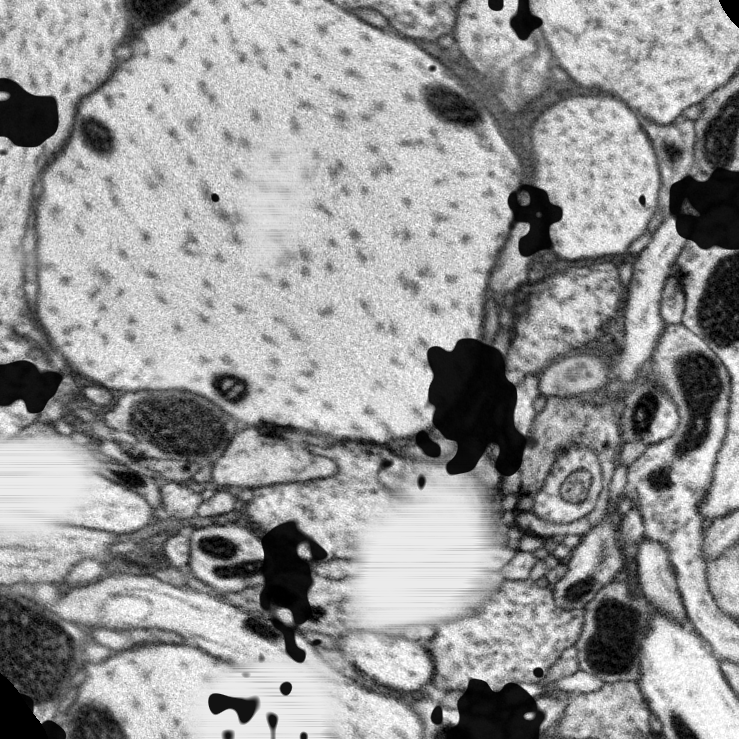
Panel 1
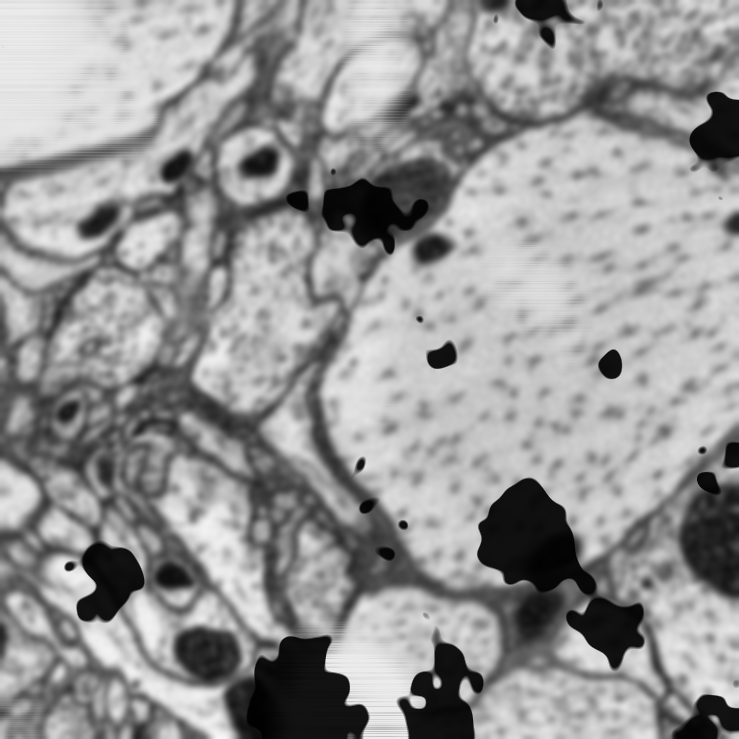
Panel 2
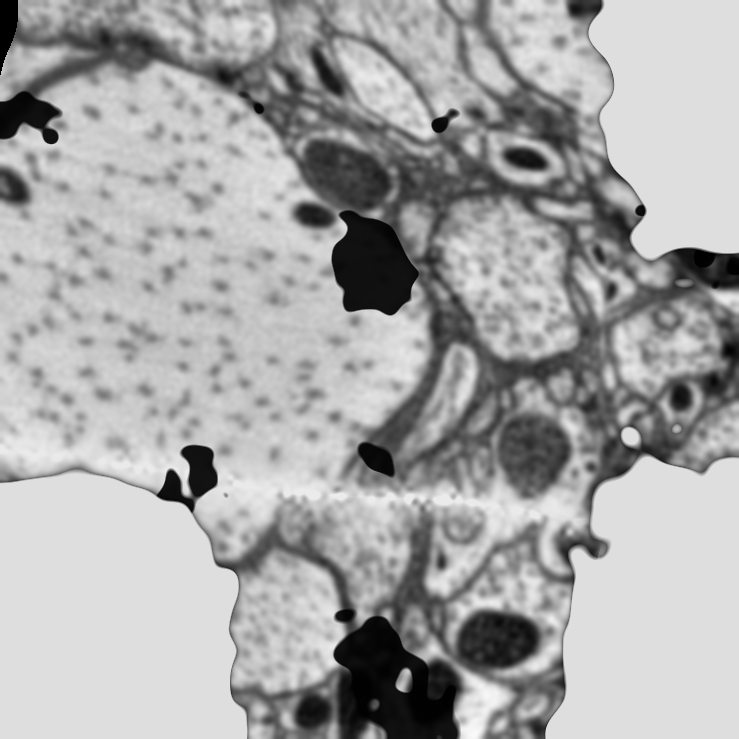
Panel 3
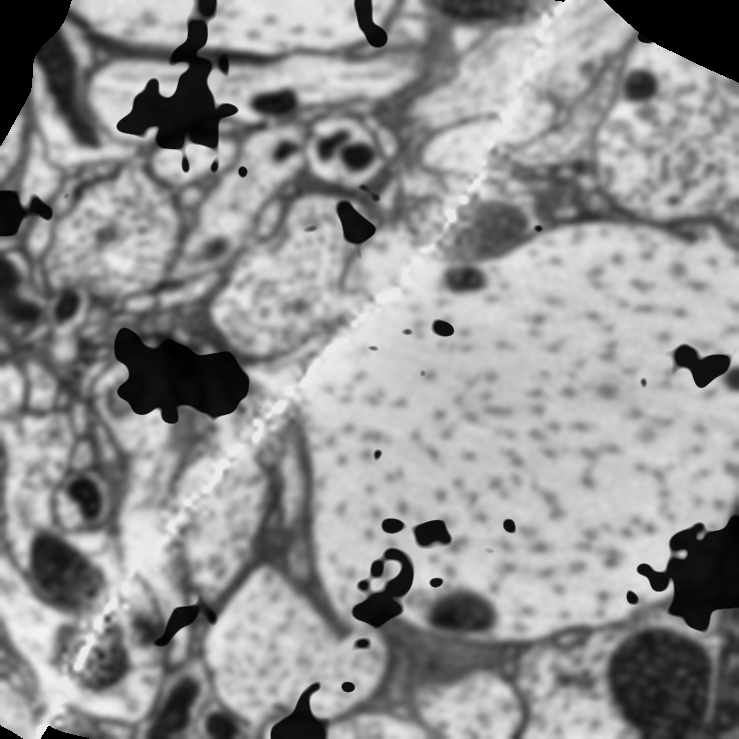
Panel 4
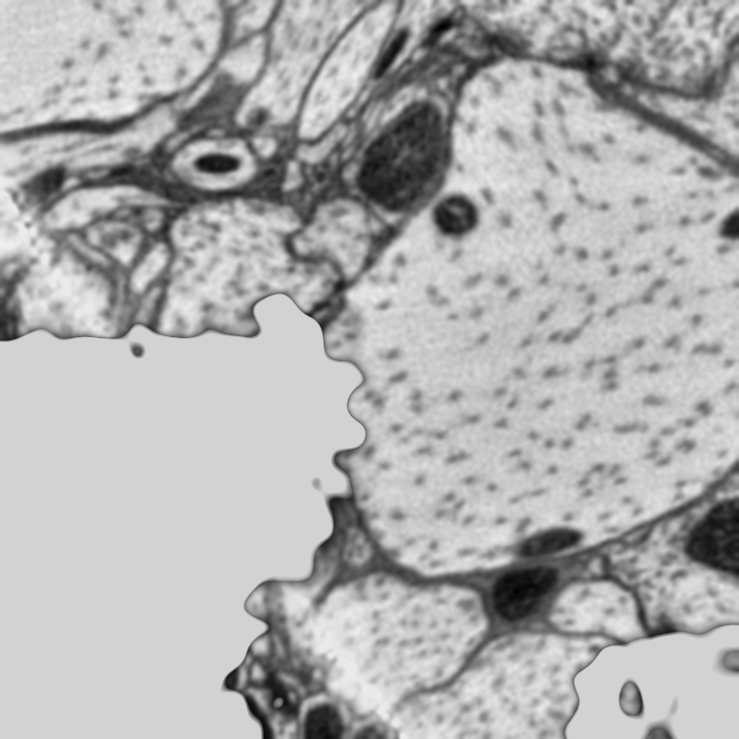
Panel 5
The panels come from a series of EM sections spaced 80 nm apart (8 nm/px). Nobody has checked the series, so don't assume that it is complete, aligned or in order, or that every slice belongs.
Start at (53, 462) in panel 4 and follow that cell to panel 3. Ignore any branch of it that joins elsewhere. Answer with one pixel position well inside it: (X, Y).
(516, 628)

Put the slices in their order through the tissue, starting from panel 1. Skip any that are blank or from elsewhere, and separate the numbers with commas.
1, 4, 2, 5, 3

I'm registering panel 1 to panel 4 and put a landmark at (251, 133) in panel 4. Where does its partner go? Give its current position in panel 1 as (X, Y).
(306, 628)

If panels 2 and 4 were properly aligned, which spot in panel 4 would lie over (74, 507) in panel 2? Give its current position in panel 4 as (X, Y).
(35, 388)

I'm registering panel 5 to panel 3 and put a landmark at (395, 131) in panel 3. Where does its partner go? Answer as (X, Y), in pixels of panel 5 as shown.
(340, 126)

